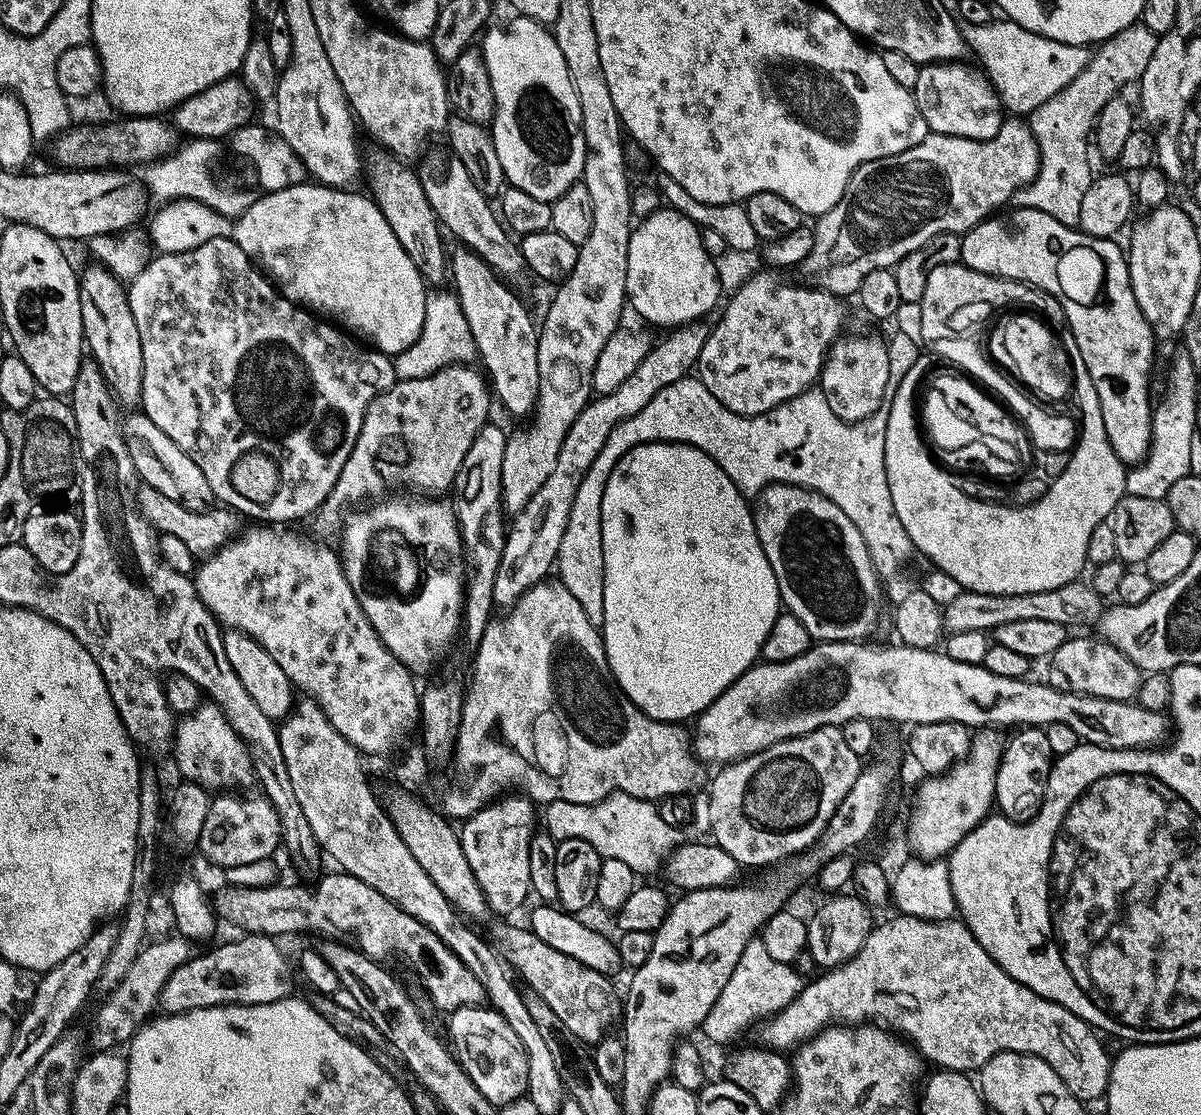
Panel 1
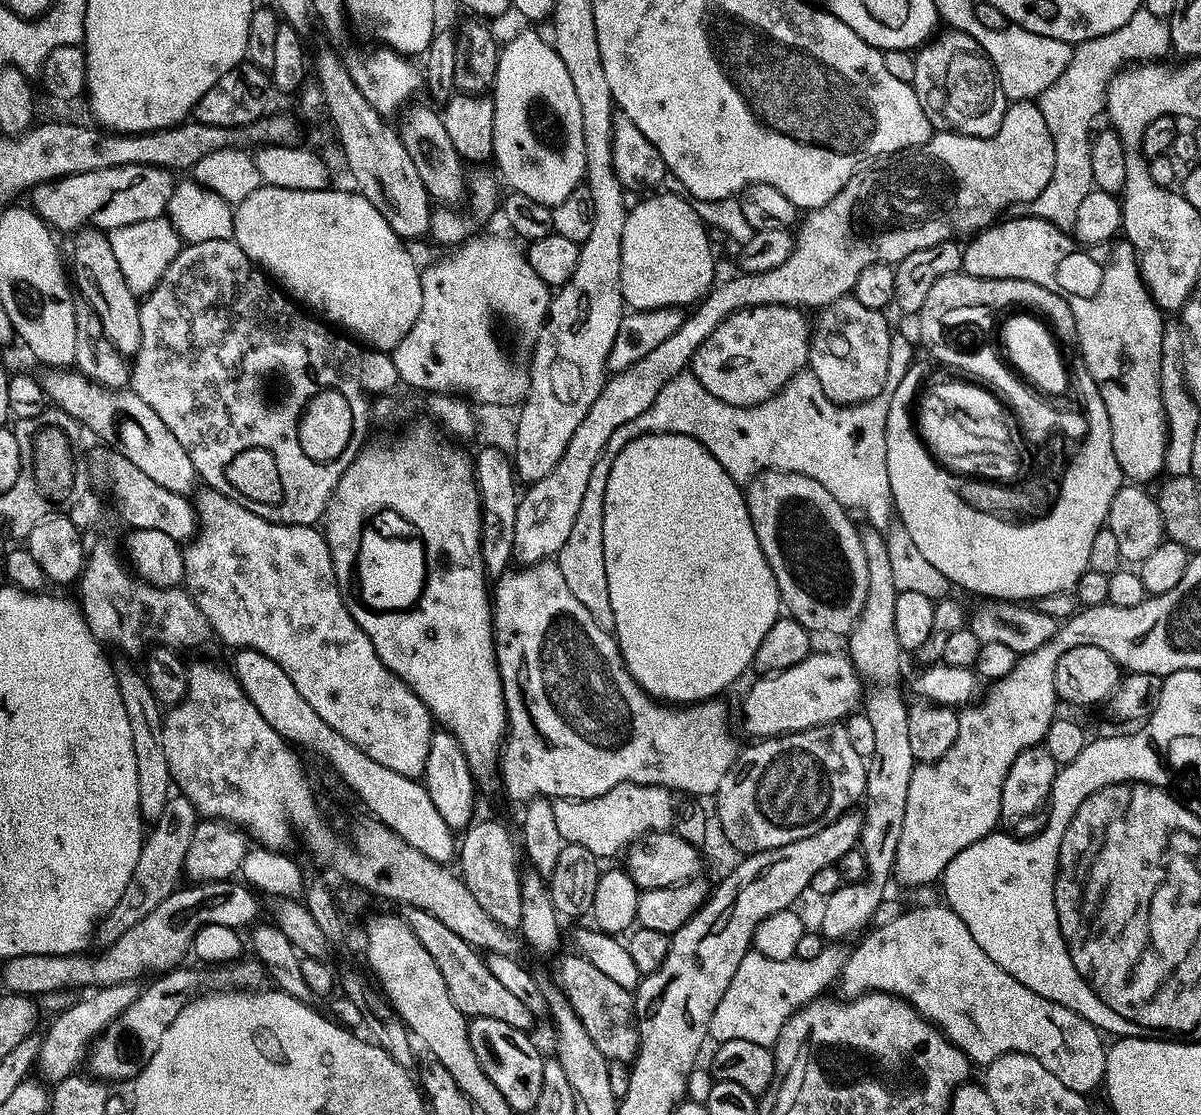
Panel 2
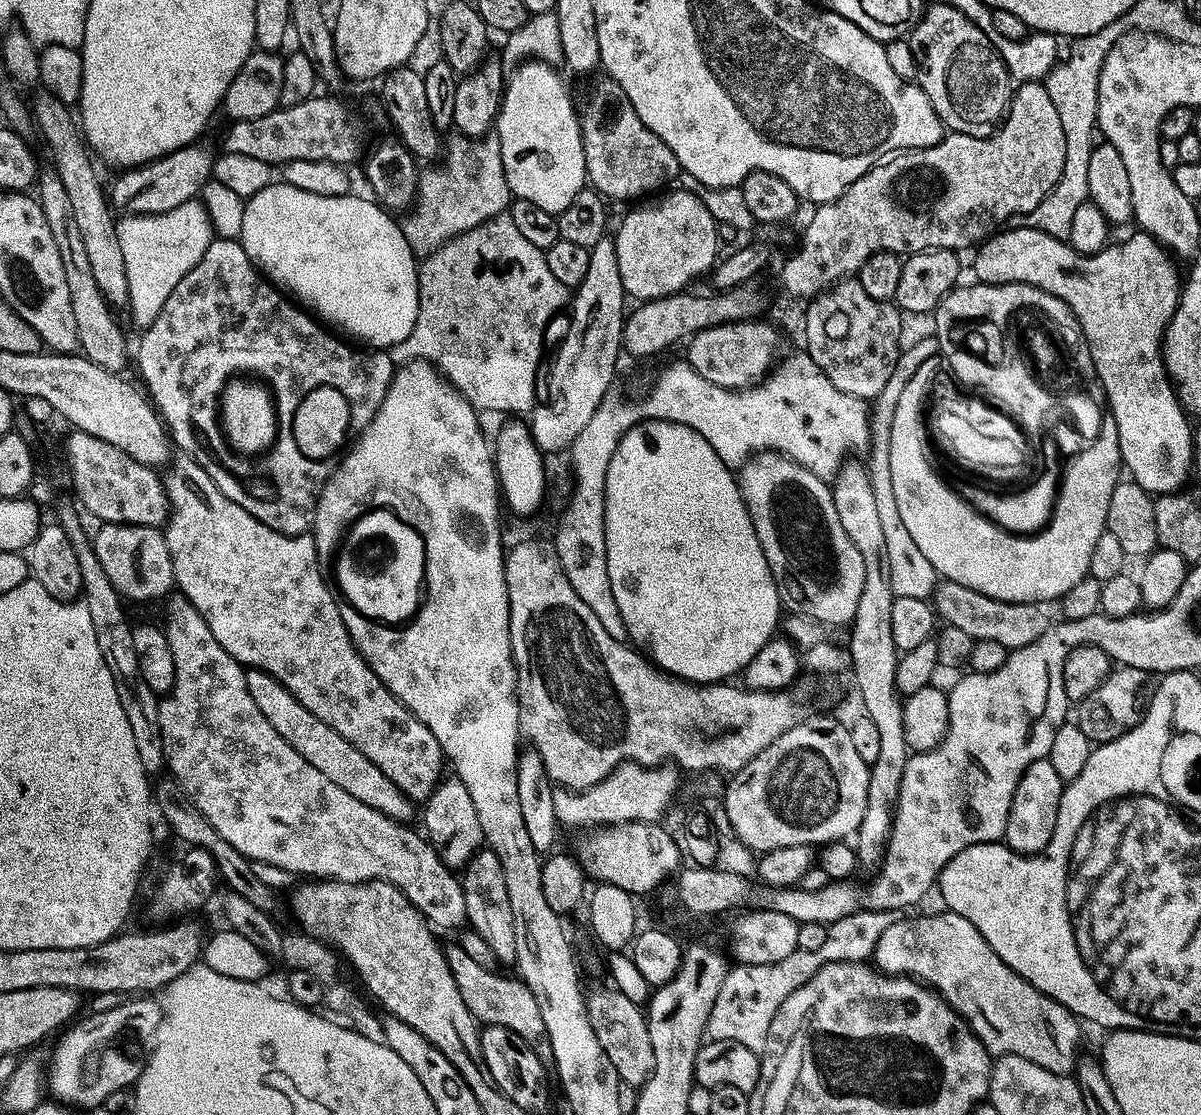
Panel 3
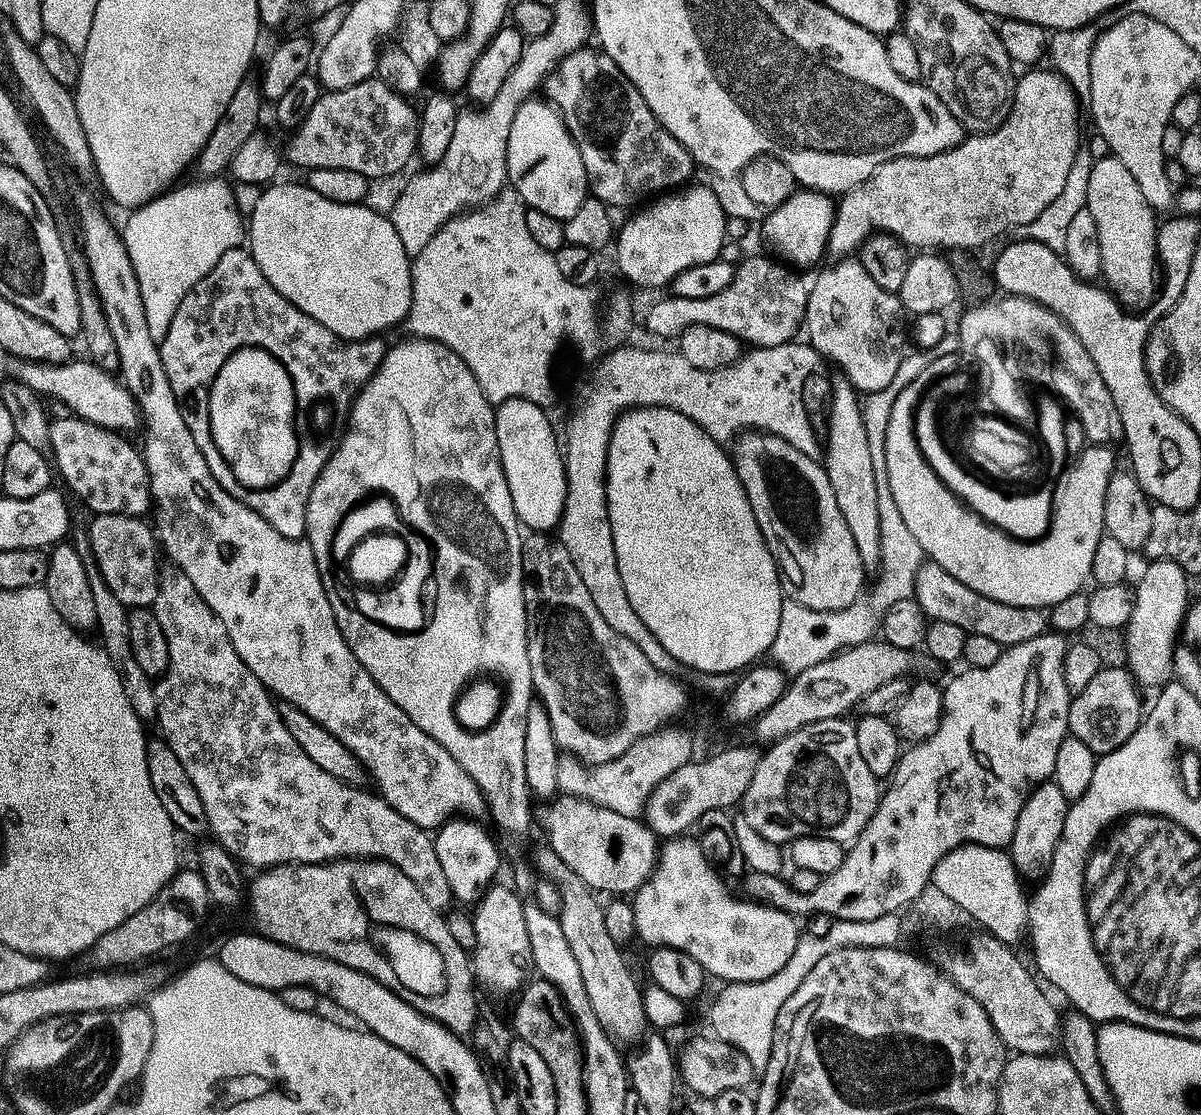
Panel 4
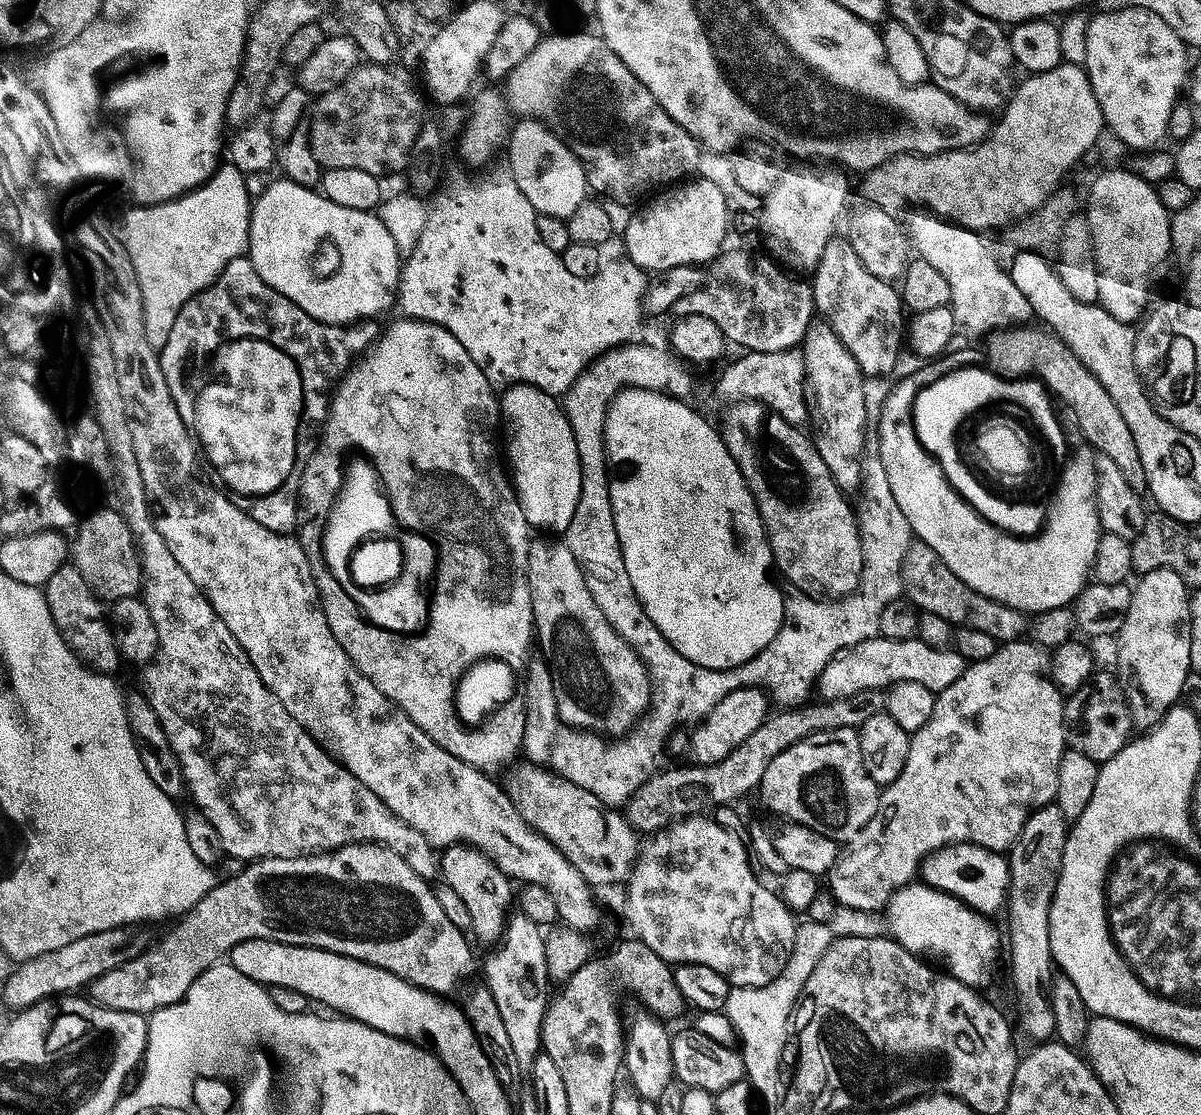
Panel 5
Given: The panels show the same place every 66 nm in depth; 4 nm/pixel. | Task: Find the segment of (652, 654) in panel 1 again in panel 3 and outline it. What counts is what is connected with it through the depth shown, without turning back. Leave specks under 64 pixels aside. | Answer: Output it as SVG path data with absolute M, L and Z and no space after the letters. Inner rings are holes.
M649 420L648 423L641 423L630 429L621 438L613 461L610 462L609 477L606 478L606 542L610 580L627 635L632 635L631 643L643 649L660 671L675 676L678 680L698 685L719 684L731 681L731 676L739 677L748 663L756 657L758 650L762 650L762 646L766 646L777 635L782 624L780 588L772 577L762 542L758 542L758 534L744 501L737 473L726 466L724 456L716 453L716 447L713 441L702 438L702 434L694 434L694 430L686 426L665 420Z

